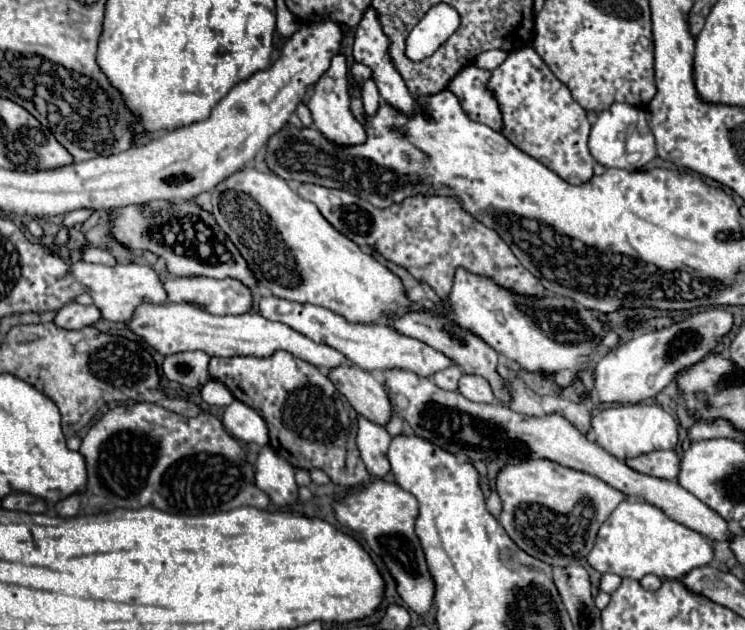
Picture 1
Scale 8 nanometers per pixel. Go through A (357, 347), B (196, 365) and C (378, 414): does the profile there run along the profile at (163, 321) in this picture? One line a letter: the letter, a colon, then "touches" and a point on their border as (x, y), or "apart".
A: touches (302, 334)
B: touches (189, 350)
C: touches (336, 365)

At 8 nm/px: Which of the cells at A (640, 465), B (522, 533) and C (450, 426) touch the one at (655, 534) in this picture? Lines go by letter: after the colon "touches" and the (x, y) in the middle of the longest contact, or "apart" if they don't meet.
A: apart
B: touches (602, 524)
C: touches (670, 517)

